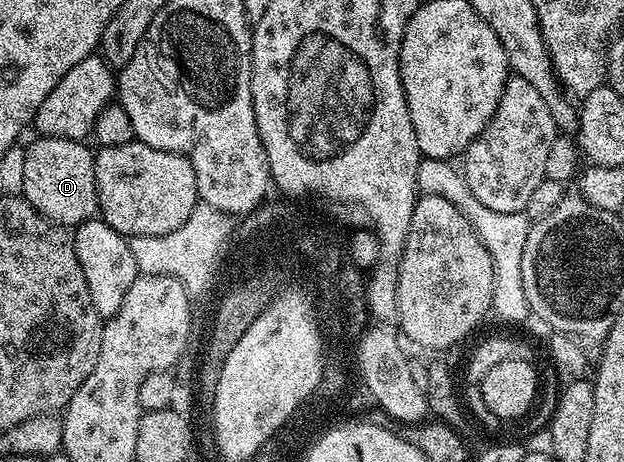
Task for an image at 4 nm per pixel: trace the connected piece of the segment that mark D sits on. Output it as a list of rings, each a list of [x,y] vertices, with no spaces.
[[[39,136],[32,144],[26,145],[25,182],[23,183],[23,199],[30,202],[36,210],[54,224],[78,226],[87,220],[96,219],[99,210],[97,198],[97,178],[95,177],[95,152],[87,149],[86,143],[52,136]]]

